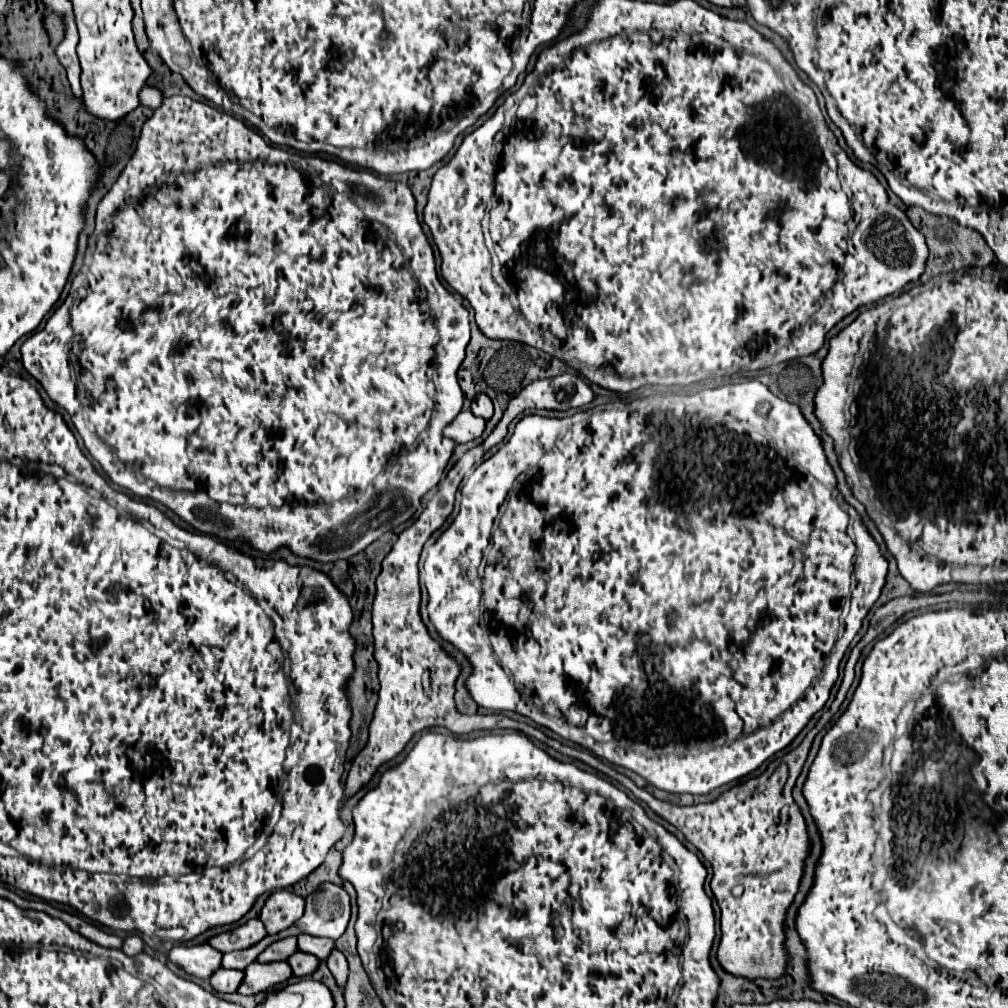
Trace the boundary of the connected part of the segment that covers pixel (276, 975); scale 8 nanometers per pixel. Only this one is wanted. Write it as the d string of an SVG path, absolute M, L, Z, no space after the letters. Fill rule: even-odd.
M252 962L246 970L244 970L244 980L238 988L240 994L258 994L258 992L266 992L268 988L286 982L292 976L292 968L288 962L270 962L270 964L260 964L260 962Z

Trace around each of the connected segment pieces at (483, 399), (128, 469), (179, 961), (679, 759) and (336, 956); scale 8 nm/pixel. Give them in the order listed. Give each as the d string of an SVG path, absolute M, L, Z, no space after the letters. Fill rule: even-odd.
M478 394L478 396L474 398L474 402L472 402L472 414L474 414L474 416L480 416L480 418L484 418L484 420L490 420L490 418L492 418L492 412L494 412L492 400L490 400L486 394Z
M168 96L154 110L154 116L142 126L142 132L140 132L134 154L130 156L128 164L120 172L120 176L114 182L114 186L110 188L110 192L98 204L96 232L88 238L88 250L86 250L84 266L72 282L74 288L72 288L70 296L54 310L54 314L48 318L46 326L40 332L36 332L34 336L30 336L20 346L22 366L30 376L34 376L42 384L42 388L46 390L50 400L56 402L60 408L64 408L70 414L72 424L80 432L86 450L104 468L104 472L108 474L108 478L114 484L118 484L122 488L128 488L136 496L150 498L150 500L156 500L156 502L164 504L176 516L180 516L180 520L184 520L186 524L190 524L192 528L196 528L204 534L216 536L220 540L250 544L254 550L264 552L264 554L272 554L278 548L288 548L292 554L302 556L302 558L310 558L314 562L336 562L336 560L342 560L342 558L350 558L350 556L362 552L366 546L370 546L374 540L378 540L388 530L392 530L392 528L404 524L406 520L410 520L414 516L414 512L418 510L422 496L440 482L442 472L444 472L444 468L446 468L446 464L448 464L448 460L454 452L454 446L456 446L454 440L442 436L442 430L446 428L446 424L450 424L458 416L458 412L462 410L462 404L464 404L464 396L462 396L462 390L458 386L458 368L464 360L466 344L470 340L469 312L440 284L436 268L434 268L432 246L430 246L428 238L422 232L422 226L418 222L418 216L416 216L414 208L416 208L416 200L414 200L410 188L402 182L394 182L394 180L378 176L370 170L352 168L352 166L346 166L346 164L340 164L340 162L334 162L334 160L324 160L324 158L318 158L318 156L300 156L300 154L286 152L282 148L274 148L258 132L250 130L242 120L238 120L238 118L234 118L234 116L222 112L222 110L216 110L216 108L204 104L204 102L196 102L196 100L186 98L186 96ZM76 290L78 290L78 294L82 294L80 300L78 298L74 300ZM134 406L136 406L138 416L134 412ZM220 504L230 504L230 506L234 506L234 510L224 512L220 508Z
M210 944L198 946L176 946L170 950L170 962L184 968L188 974L196 978L210 978L222 962L222 952L212 948Z
M758 380L720 386L716 390L702 390L692 396L654 394L630 404L608 404L602 406L602 410L590 408L566 418L544 418L530 414L522 420L524 422L516 424L514 434L498 448L498 452L484 460L468 478L462 488L458 516L430 548L424 564L426 588L430 596L430 620L444 640L470 658L474 670L468 676L466 686L472 698L478 706L488 710L518 712L536 724L550 728L564 740L594 752L598 758L606 758L610 764L636 772L666 792L708 794L714 788L748 776L764 760L784 750L800 734L808 720L822 710L830 696L830 688L838 678L838 664L886 582L888 562L880 554L880 548L868 530L862 526L859 513L848 506L836 490L836 478L824 456L820 438L804 420L798 406L780 400ZM730 452L738 452L738 470L732 470L734 458L728 458ZM768 492L772 492L772 498L764 504ZM504 500L508 502L506 512L502 514L494 534L492 524ZM850 522L854 522L854 538L858 548L846 532Z
M334 950L334 952L330 954L330 958L326 960L326 964L328 964L328 968L330 968L330 972L332 972L336 984L338 984L340 988L344 988L344 986L346 986L346 980L348 980L348 962L346 962L344 954L342 954L340 950Z

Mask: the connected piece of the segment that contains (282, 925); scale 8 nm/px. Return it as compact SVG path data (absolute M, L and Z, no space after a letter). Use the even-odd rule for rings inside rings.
M278 890L270 894L260 914L260 920L264 922L268 934L278 934L280 930L290 928L304 914L304 904L304 898L288 890Z

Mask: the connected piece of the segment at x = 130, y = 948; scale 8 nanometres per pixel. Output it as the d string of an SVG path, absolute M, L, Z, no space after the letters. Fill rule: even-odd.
M130 936L130 938L124 940L122 952L124 952L126 956L136 956L136 954L140 954L142 950L144 950L144 942L142 942L140 936Z

